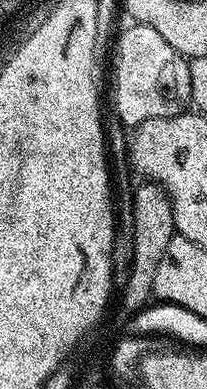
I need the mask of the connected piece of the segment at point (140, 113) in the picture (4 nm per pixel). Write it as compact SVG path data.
M137 22L129 25L118 36L118 45L114 48L114 108L118 116L129 126L137 126L152 118L178 116L191 107L190 60L179 54L152 26Z

